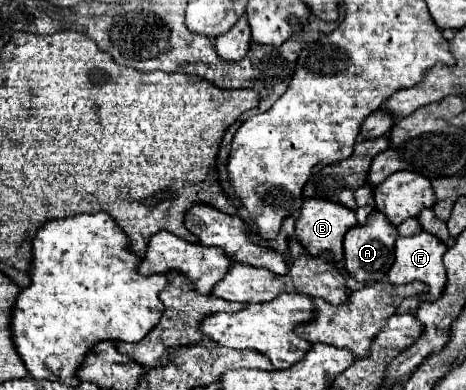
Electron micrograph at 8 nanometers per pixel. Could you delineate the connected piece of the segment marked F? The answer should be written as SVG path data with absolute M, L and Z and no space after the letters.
M422 231L414 237L400 237L396 241L396 261L388 273L388 279L390 281L416 281L420 279L422 283L426 283L430 287L430 291L426 295L418 295L418 297L410 297L406 299L402 305L400 305L400 313L414 313L418 303L422 303L424 299L430 299L430 301L436 301L442 291L444 291L444 285L446 285L446 269L444 269L444 263L442 263L442 255L446 253L446 245L436 239L434 235Z

